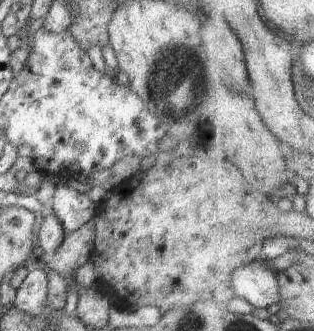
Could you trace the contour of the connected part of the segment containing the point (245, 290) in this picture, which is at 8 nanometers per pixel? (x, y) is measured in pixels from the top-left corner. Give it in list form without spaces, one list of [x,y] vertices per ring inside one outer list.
[[[262,257],[253,261],[234,273],[234,289],[232,294],[250,301],[257,308],[267,309],[280,303],[281,289],[277,276],[279,272],[271,269]]]

